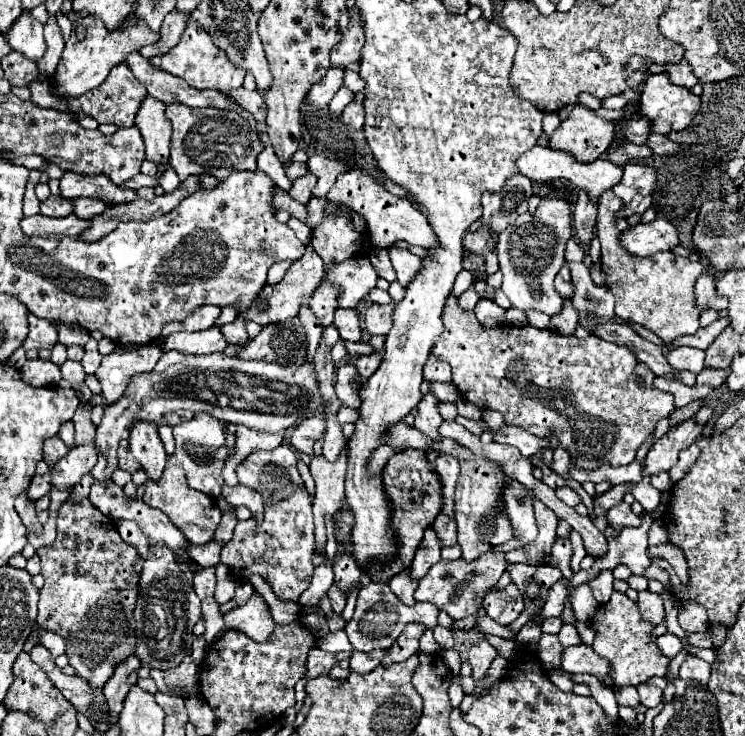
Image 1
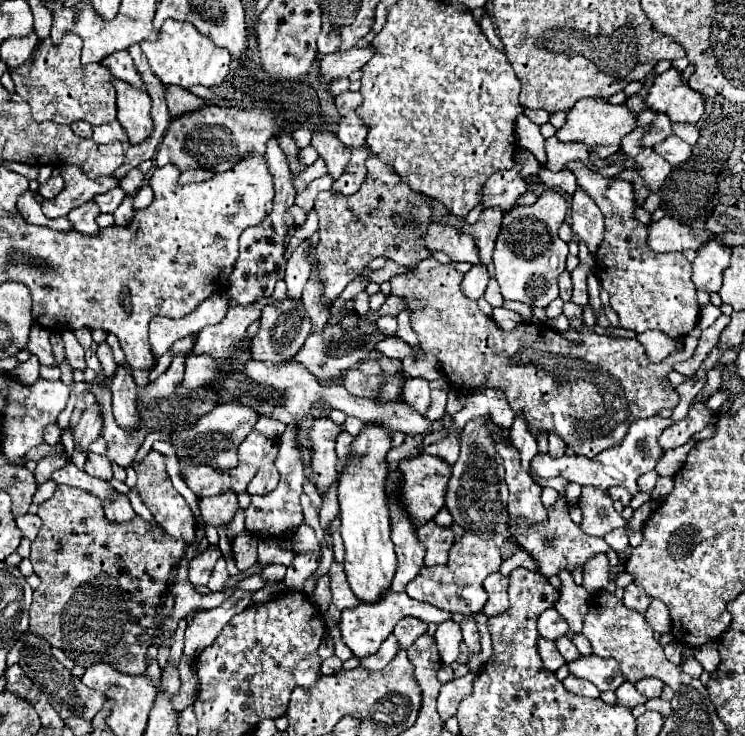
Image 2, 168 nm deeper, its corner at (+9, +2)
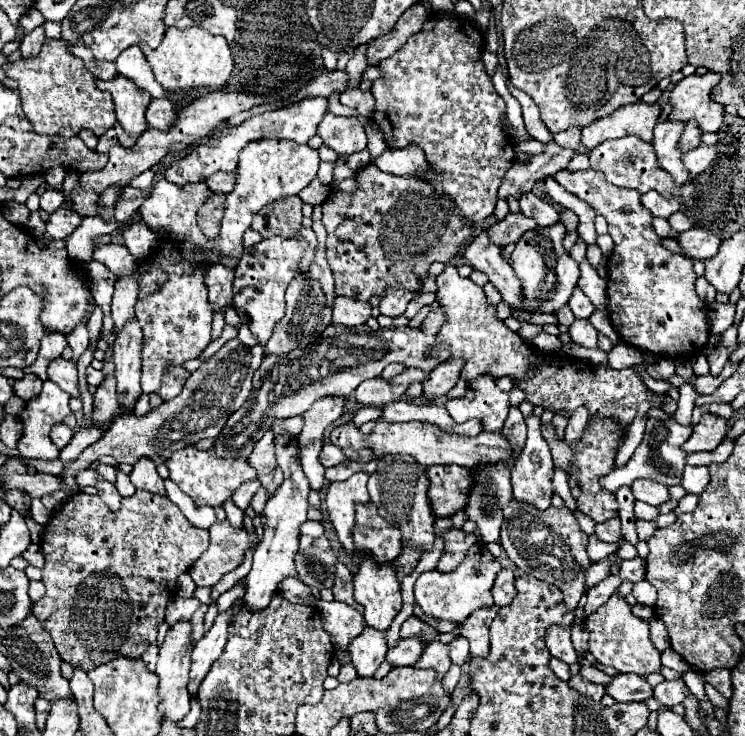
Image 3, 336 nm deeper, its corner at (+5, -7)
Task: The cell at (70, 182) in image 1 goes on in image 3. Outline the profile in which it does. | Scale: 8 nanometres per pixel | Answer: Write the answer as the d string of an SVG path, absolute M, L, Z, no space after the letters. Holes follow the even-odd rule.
M48 188L48 190L40 196L40 210L52 214L52 212L56 212L56 208L60 208L62 202L64 202L62 194L60 194L58 190L54 190L54 188Z

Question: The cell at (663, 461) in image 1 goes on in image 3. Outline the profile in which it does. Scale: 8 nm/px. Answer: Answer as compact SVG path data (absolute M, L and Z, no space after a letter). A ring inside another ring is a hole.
M704 414L700 424L694 426L694 434L690 440L684 442L686 452L710 452L714 450L724 438L728 430L728 420L716 414Z

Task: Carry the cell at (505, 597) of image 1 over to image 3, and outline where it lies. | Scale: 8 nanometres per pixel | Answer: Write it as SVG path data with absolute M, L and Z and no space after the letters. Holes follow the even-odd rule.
M502 568L494 580L492 586L492 594L494 594L494 604L496 606L506 606L512 602L512 598L516 596L516 588L514 588L514 570Z

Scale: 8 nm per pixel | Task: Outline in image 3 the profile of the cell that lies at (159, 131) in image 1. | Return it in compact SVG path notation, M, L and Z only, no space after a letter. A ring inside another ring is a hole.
M116 74L108 82L96 80L96 86L100 90L106 90L106 92L112 94L118 122L122 124L122 128L128 134L140 136L148 128L146 118L144 118L144 112L146 112L150 100L152 100L152 96L146 90L138 88L134 84L134 80L128 80L126 76Z

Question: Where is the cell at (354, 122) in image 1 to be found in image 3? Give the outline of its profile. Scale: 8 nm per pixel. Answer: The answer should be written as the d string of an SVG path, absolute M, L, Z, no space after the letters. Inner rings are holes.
M354 88L354 90L348 90L340 96L340 102L344 106L352 106L356 108L362 116L372 116L372 108L374 108L374 96L370 92L362 92L360 88Z

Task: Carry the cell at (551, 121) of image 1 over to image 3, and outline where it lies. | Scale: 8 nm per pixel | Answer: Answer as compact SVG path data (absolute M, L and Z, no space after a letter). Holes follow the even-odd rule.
M548 142L544 146L542 154L532 156L526 164L516 160L512 164L512 168L508 168L508 172L500 184L498 196L500 198L508 198L508 196L520 198L520 194L530 192L538 180L550 176L552 172L564 170L568 166L568 162L572 160L572 156L574 156L574 150L562 148L556 142Z

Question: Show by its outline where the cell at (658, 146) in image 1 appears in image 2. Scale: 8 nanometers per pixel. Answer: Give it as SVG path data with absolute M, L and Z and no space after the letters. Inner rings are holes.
M670 135L670 137L664 139L662 143L654 145L654 151L656 151L658 155L662 155L668 163L676 165L676 163L682 163L682 161L686 161L686 159L690 157L692 147L690 147L686 141L682 141L680 137Z

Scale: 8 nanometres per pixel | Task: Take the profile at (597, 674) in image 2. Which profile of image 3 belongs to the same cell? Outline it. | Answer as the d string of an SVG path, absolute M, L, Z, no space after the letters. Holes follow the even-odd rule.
M618 674L610 686L606 686L606 692L616 702L644 702L652 698L652 686L636 674Z

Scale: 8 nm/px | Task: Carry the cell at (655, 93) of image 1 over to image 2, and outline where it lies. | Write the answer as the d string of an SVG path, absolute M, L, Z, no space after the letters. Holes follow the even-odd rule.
M674 67L656 75L644 101L648 109L666 113L672 123L696 123L704 113L702 95L684 85Z

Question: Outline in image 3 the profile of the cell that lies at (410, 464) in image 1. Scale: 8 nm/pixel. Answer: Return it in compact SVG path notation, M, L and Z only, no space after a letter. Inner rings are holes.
M430 466L426 468L426 474L430 478L428 498L438 518L454 516L458 510L464 510L468 492L474 484L470 468Z

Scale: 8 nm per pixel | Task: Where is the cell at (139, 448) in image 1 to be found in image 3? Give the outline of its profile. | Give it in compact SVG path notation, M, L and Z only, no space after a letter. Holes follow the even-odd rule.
M128 320L114 342L114 364L118 378L118 402L120 406L134 408L140 390L140 356L142 356L142 328L138 320Z

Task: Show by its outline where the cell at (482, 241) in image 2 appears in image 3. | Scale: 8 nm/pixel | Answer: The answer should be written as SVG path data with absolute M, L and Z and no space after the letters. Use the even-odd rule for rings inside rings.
M508 214L504 220L500 220L496 226L490 226L486 232L498 246L514 244L524 232L534 230L538 224L532 218L526 218L524 214Z

